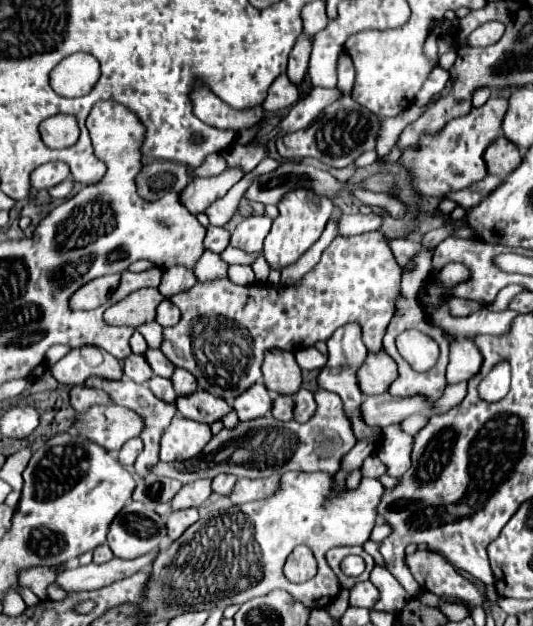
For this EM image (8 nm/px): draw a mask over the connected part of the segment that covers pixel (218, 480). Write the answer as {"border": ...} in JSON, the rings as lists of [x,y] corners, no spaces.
{"border":[[[218,475],[212,479],[212,491],[218,495],[228,495],[236,483],[236,477],[232,475]]]}

